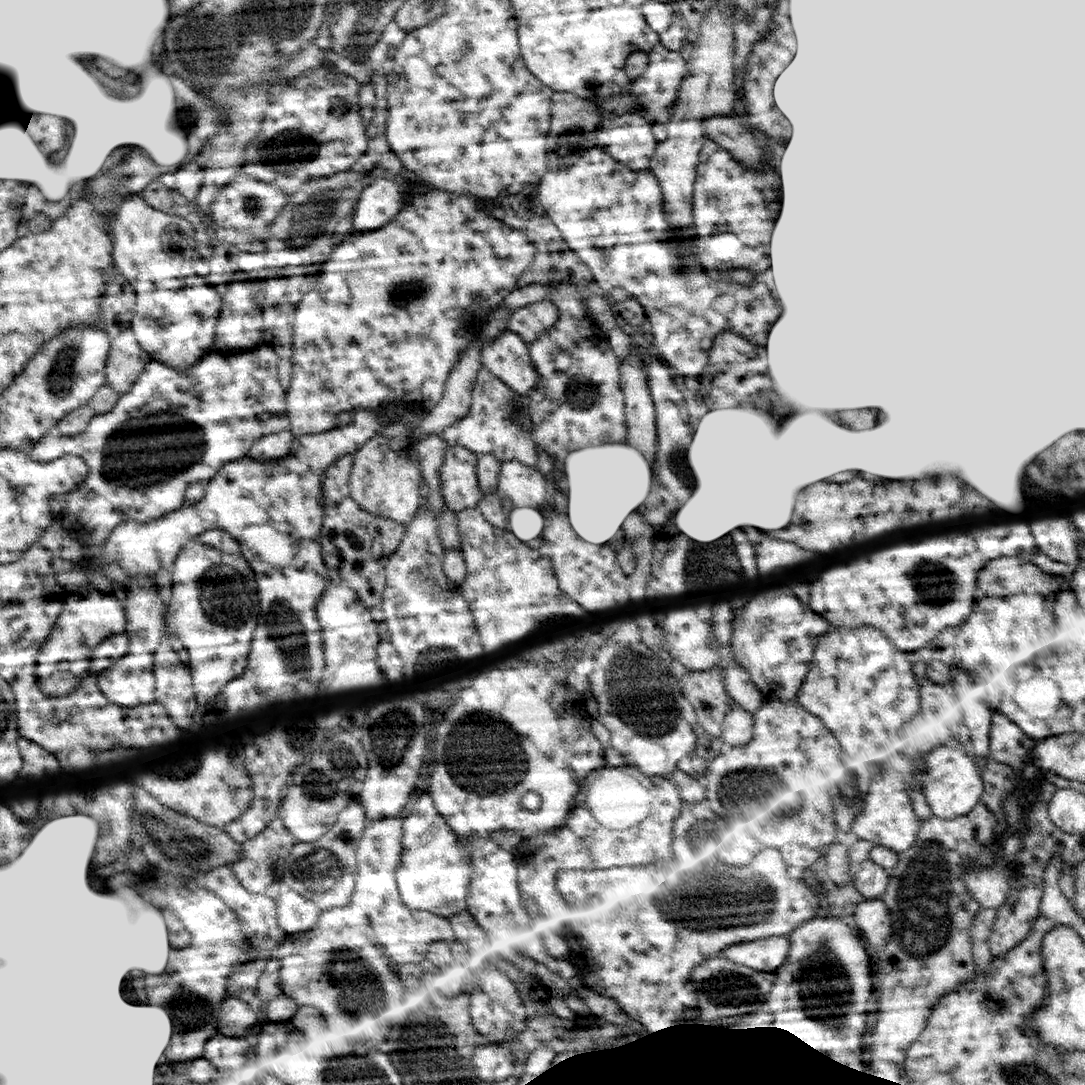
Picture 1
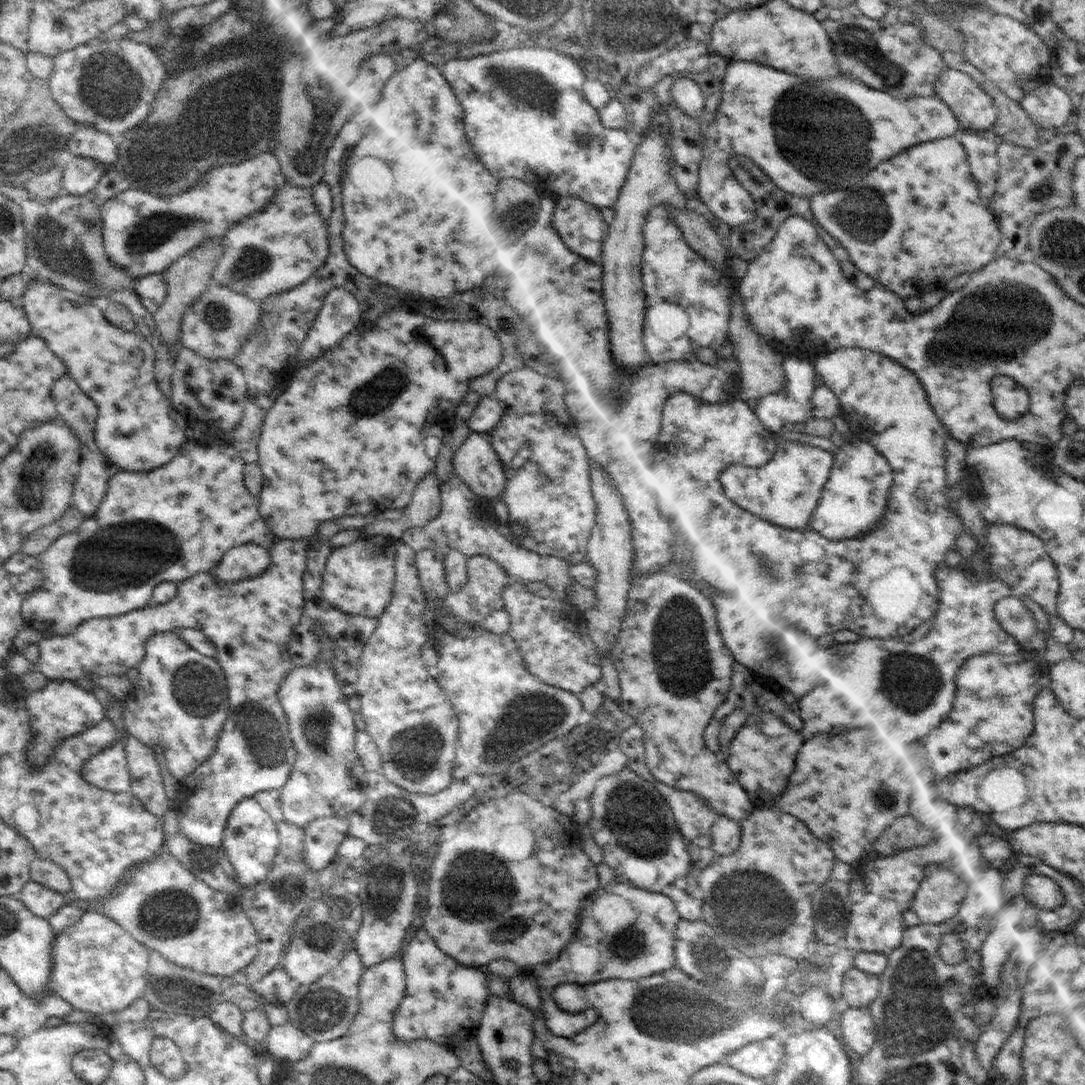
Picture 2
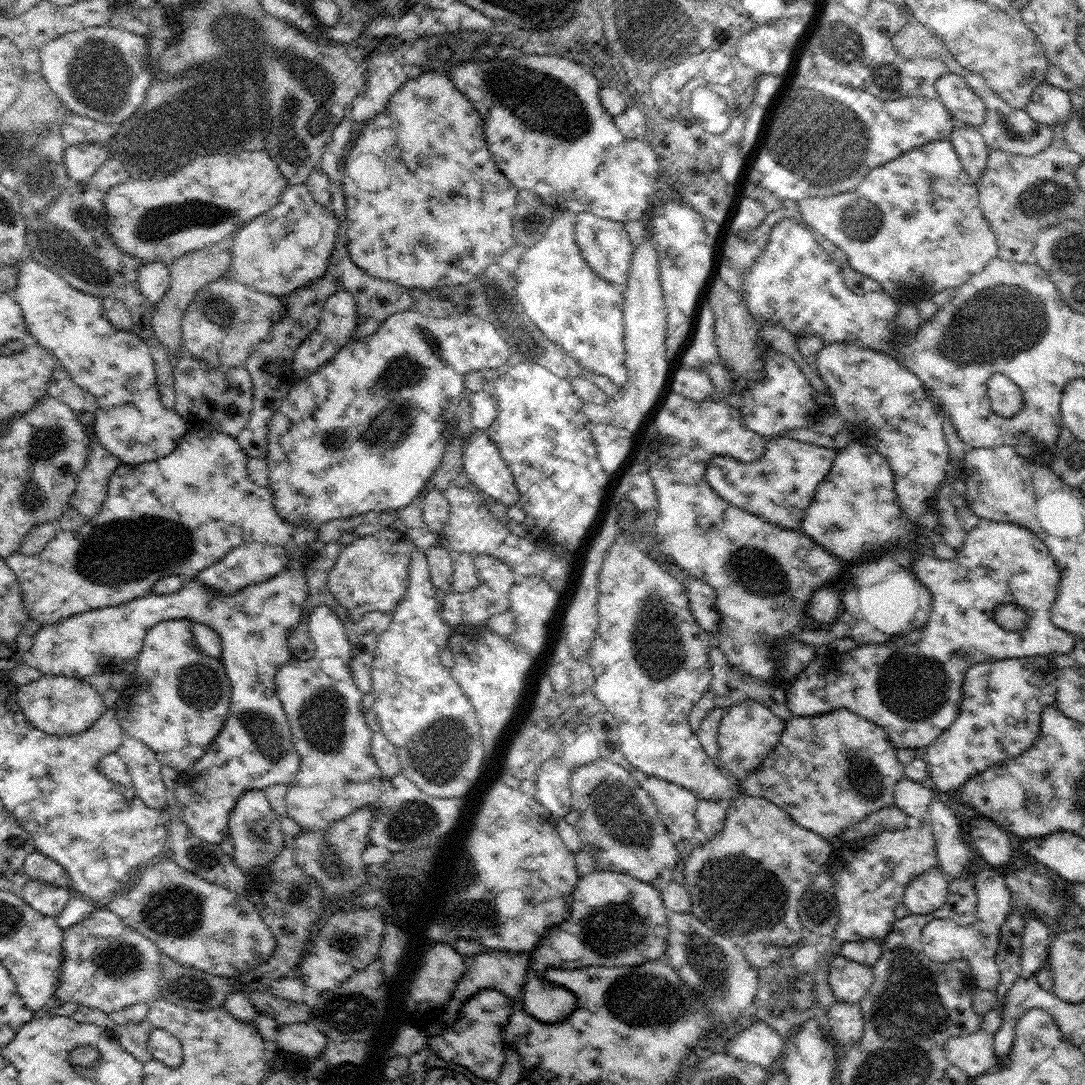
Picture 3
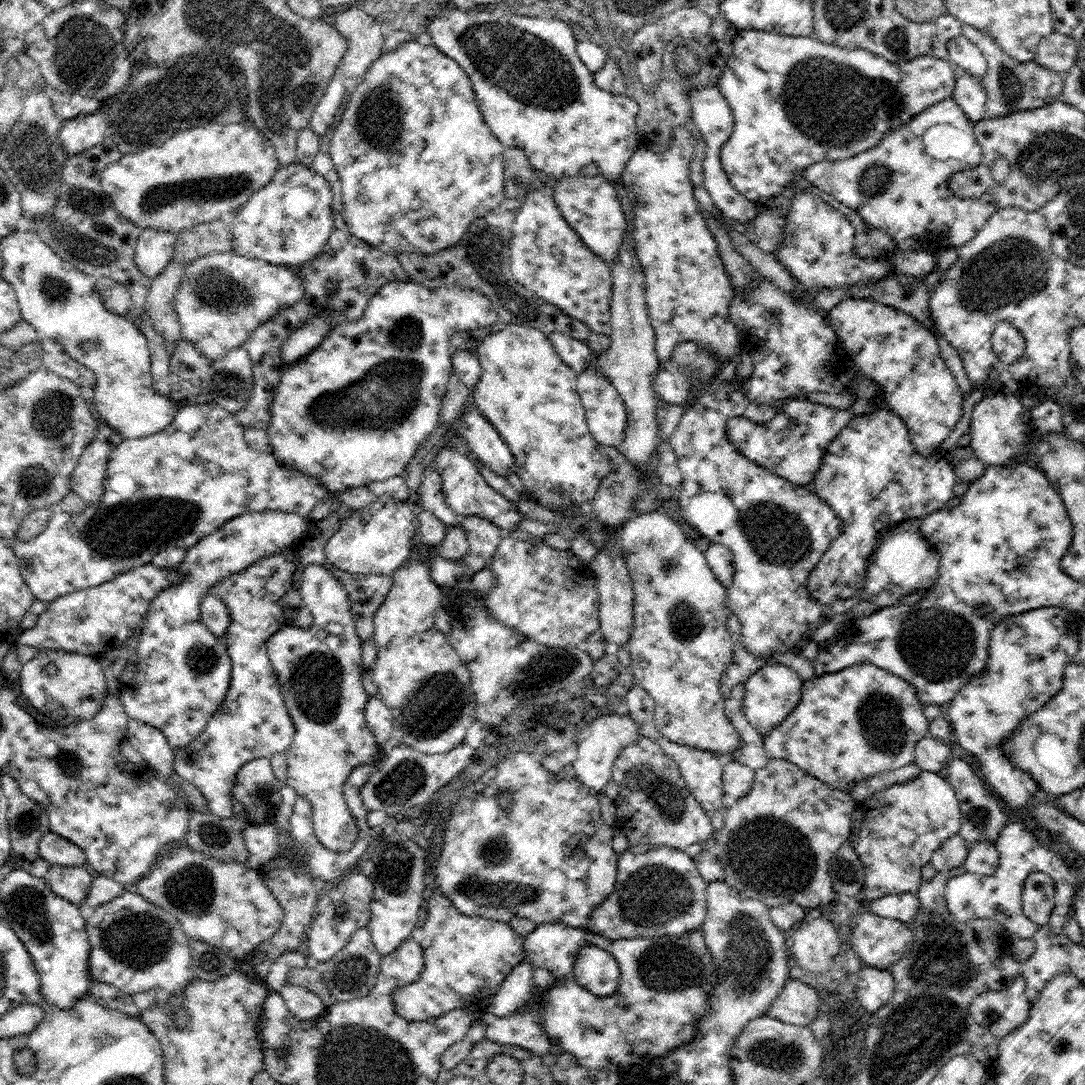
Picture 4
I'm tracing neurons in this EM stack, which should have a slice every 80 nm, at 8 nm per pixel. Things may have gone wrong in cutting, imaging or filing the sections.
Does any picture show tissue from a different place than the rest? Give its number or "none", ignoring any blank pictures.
none

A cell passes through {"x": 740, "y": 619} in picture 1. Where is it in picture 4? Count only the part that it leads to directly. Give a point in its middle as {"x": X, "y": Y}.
{"x": 771, "y": 694}

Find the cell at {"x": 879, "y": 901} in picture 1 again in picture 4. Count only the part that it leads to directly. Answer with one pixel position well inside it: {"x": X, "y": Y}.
{"x": 875, "y": 987}

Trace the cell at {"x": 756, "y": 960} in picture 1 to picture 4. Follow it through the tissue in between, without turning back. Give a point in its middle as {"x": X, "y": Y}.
{"x": 797, "y": 1003}

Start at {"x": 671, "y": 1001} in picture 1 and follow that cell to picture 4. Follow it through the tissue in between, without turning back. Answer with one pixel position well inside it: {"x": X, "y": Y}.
{"x": 666, "y": 985}

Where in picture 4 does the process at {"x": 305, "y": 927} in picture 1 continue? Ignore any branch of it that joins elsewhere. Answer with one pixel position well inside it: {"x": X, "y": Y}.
{"x": 303, "y": 1004}

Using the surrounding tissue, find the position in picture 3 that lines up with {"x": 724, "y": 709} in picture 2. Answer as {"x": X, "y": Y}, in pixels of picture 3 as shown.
{"x": 704, "y": 695}

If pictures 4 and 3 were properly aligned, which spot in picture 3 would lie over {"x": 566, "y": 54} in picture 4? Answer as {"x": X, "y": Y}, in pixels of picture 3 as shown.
{"x": 585, "y": 93}

